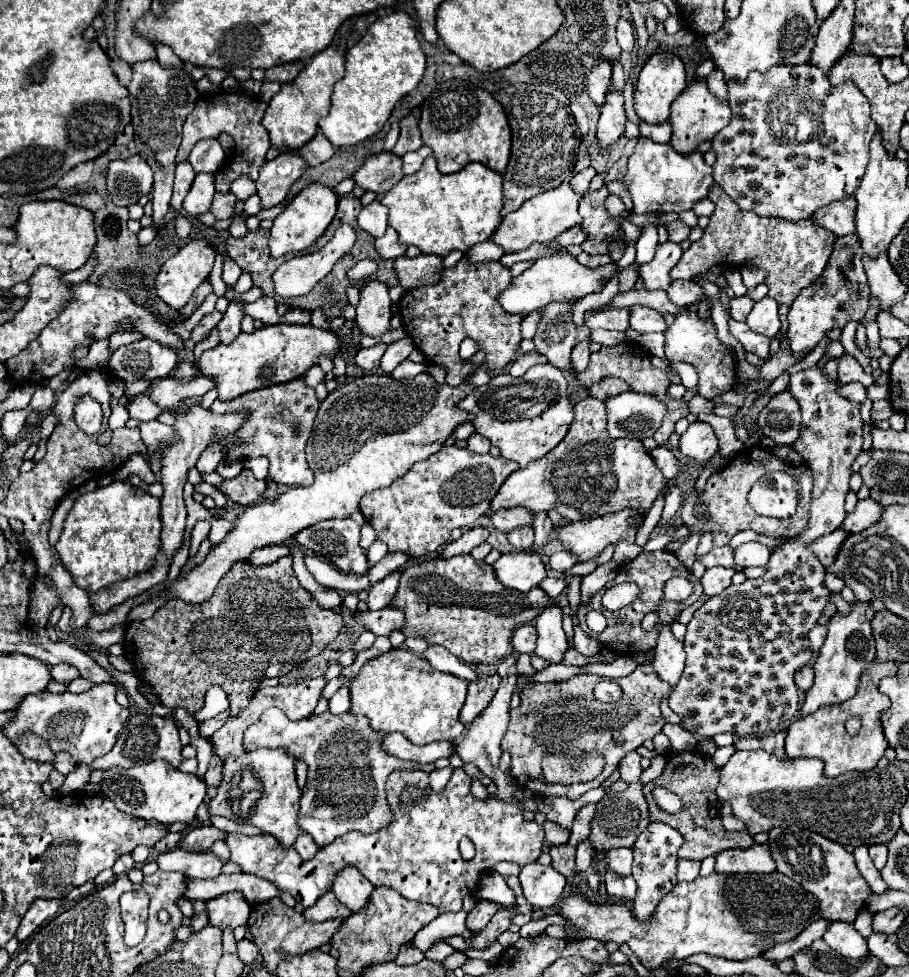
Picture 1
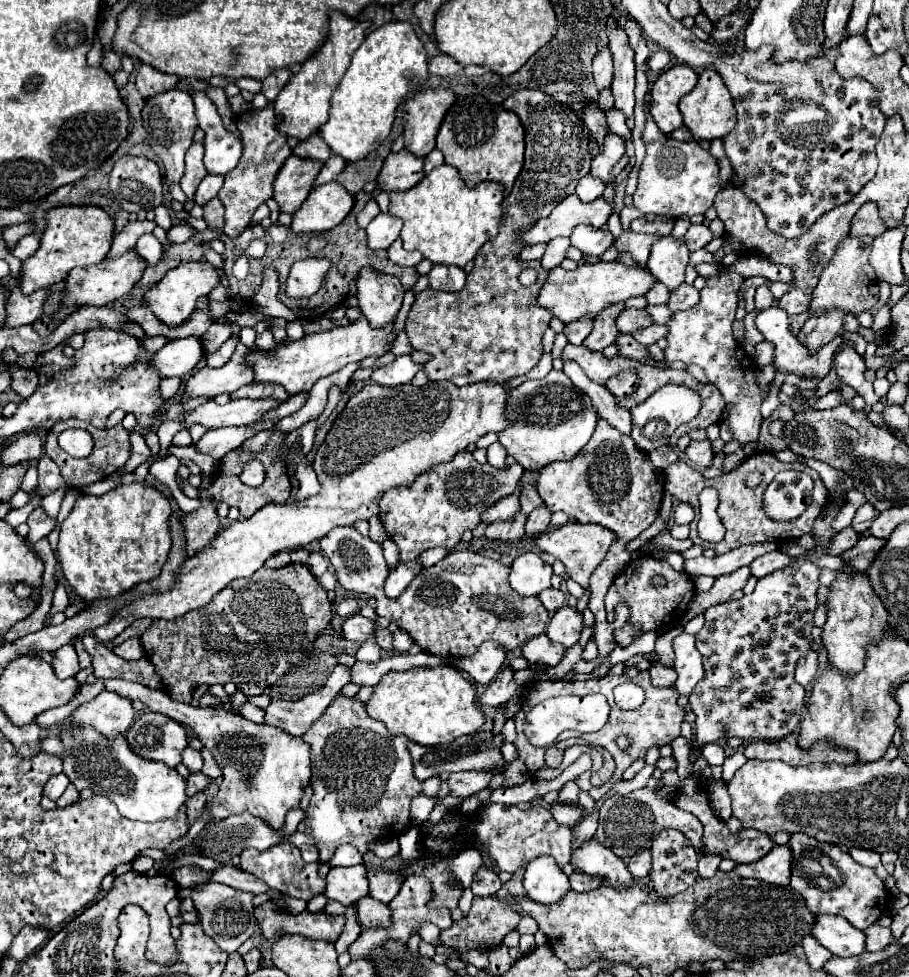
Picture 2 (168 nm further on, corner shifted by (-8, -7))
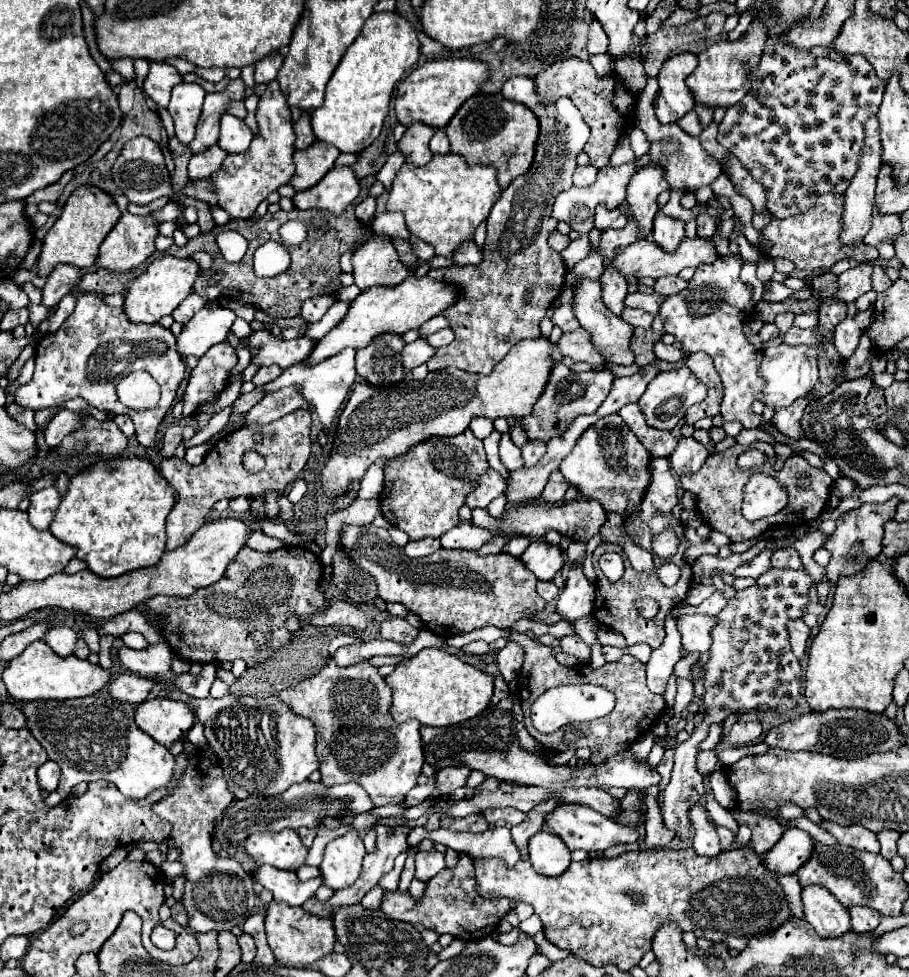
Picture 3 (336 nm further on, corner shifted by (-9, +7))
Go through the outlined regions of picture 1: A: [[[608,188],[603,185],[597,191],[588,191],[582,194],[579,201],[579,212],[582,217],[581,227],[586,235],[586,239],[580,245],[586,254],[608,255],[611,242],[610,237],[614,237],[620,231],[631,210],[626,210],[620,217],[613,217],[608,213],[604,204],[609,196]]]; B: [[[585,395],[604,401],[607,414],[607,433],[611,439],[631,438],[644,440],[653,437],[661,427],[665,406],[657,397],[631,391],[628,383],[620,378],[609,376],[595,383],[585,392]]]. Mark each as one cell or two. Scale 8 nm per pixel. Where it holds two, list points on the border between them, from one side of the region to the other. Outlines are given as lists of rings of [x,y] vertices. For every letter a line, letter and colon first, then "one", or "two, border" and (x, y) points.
A: one
B: two, border (630, 391), (627, 390), (620, 394), (613, 394), (603, 400)

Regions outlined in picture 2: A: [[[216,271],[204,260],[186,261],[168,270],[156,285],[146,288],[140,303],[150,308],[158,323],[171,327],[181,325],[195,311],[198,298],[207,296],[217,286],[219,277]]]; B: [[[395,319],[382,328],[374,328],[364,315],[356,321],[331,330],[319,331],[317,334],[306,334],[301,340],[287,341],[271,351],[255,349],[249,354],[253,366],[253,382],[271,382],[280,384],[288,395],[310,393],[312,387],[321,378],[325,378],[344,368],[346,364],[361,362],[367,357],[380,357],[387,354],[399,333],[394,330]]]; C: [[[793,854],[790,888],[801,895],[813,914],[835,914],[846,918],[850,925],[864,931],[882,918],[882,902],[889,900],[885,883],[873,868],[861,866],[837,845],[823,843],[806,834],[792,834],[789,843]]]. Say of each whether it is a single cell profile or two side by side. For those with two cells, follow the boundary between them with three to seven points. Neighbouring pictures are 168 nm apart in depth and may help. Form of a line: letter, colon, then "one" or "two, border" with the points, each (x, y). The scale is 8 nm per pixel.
A: one
B: one
C: one

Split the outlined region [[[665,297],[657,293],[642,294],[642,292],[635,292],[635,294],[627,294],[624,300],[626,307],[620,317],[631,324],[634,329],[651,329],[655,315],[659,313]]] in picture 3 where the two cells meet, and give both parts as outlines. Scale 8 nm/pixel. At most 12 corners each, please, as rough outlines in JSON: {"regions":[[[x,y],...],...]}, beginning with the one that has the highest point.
{"regions":[[[657,293],[627,294],[626,308],[657,315],[665,297]],[[624,308],[621,316],[636,328],[651,329],[655,315]]]}

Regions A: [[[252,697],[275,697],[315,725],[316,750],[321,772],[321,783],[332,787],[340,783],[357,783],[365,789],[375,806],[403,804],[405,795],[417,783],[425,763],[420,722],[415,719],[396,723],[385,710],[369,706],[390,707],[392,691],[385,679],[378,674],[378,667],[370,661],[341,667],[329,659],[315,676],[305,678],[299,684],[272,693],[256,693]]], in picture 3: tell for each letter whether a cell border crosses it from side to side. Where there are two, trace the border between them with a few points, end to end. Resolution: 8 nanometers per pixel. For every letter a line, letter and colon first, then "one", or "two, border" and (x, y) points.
A: one

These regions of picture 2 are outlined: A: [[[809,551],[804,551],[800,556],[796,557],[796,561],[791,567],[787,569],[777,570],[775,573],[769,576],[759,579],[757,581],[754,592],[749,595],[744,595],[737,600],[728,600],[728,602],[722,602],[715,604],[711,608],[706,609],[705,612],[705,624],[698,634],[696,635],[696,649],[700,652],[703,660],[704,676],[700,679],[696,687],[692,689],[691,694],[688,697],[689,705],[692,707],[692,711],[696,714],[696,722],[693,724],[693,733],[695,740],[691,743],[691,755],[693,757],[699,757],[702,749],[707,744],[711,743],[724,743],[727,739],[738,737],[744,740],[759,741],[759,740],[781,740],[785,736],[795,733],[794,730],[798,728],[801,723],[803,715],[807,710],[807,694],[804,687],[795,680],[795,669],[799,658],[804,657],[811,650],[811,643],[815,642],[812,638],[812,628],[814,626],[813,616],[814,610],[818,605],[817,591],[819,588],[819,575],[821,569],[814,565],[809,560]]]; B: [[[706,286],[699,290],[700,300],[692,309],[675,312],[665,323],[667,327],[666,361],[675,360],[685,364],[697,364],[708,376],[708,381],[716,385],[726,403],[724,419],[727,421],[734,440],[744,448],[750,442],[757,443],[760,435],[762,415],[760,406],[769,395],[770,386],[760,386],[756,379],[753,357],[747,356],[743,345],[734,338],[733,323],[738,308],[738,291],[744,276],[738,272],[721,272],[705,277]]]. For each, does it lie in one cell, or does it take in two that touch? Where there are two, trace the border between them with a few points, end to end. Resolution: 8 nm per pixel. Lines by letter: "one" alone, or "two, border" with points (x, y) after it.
A: one
B: one

